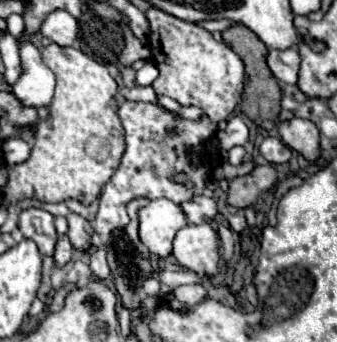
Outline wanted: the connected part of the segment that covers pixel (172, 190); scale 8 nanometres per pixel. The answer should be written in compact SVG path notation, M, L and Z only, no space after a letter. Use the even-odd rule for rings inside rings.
M123 102L119 106L119 118L125 128L125 144L127 150L121 158L121 164L117 172L111 176L111 180L105 184L105 192L99 200L99 212L93 224L93 230L97 234L109 234L115 228L121 228L129 222L129 216L125 212L125 206L129 200L137 196L147 196L149 200L155 198L167 198L175 204L181 204L197 194L203 194L205 182L211 172L211 164L205 156L199 154L199 146L213 138L217 126L209 120L197 120L197 122L173 122L173 114L169 110L163 110L161 106L147 104L147 102ZM177 126L177 134L169 134L171 128ZM175 172L183 172L191 186L171 182L171 176Z

